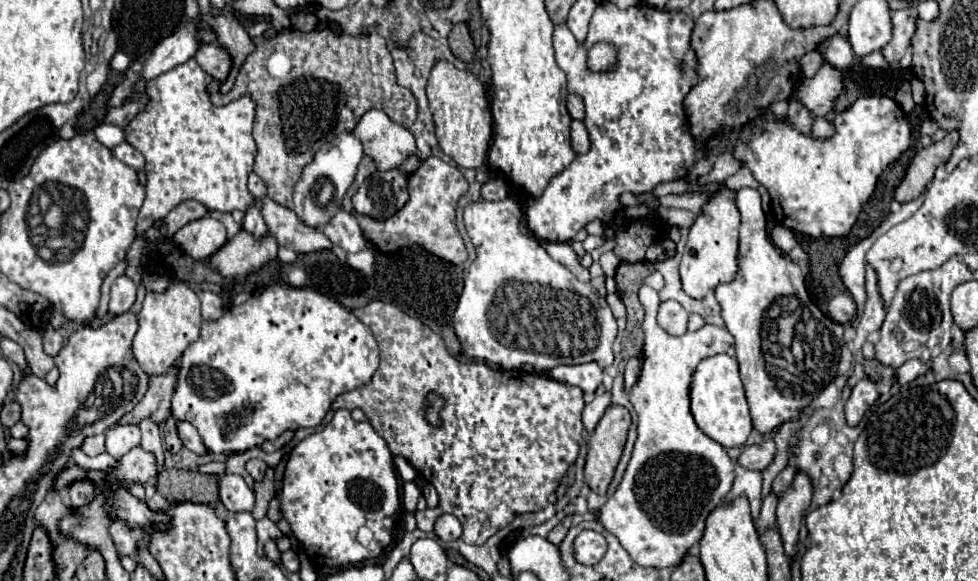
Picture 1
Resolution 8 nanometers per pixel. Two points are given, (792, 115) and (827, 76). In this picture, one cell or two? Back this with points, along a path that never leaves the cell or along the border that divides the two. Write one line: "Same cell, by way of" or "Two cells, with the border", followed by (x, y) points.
Two cells, with the border (794, 95), (803, 103), (803, 106), (806, 106), (814, 114), (814, 122), (811, 132)

